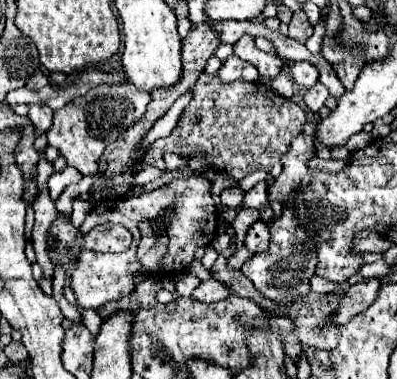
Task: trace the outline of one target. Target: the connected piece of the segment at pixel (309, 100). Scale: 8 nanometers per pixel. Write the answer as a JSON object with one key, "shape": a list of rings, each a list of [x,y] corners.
{"shape":[[[318,83],[318,85],[314,85],[312,89],[308,89],[306,93],[304,93],[304,103],[306,103],[306,107],[310,109],[310,111],[318,111],[320,107],[324,107],[324,101],[330,97],[330,93],[326,91],[326,87],[322,87],[322,83]]]}

